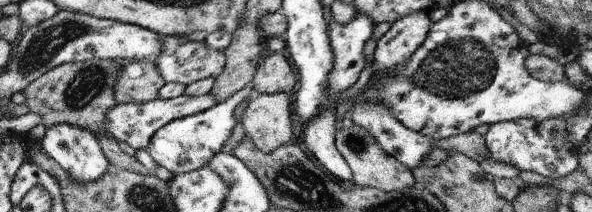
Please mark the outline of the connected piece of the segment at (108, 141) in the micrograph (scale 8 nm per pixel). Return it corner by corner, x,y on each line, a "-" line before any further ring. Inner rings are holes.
91,58
77,63
64,63
22,89
25,104
29,111
41,117
41,123
47,128
55,124
67,124
74,128
87,129
98,137
102,159
105,164
126,169
133,173
147,174
145,168
135,158
121,152
114,139
104,134
103,124
107,112
117,104
114,98
114,85
123,62
118,60

